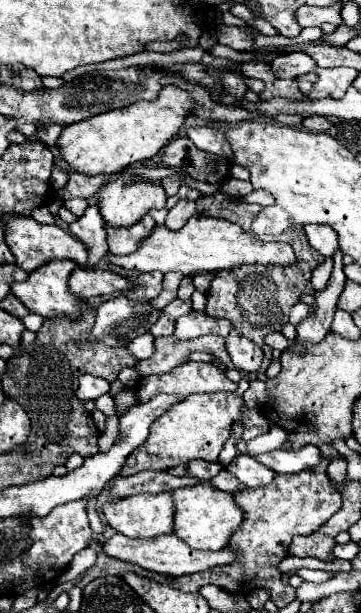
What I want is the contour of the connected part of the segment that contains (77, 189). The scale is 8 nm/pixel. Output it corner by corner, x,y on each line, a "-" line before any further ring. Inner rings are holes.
70,173
68,183
58,191
58,194
63,201
77,197
90,199
92,195
98,193
98,189
108,179
114,179
114,175
94,175
94,177
88,177
88,175
82,175
82,173

